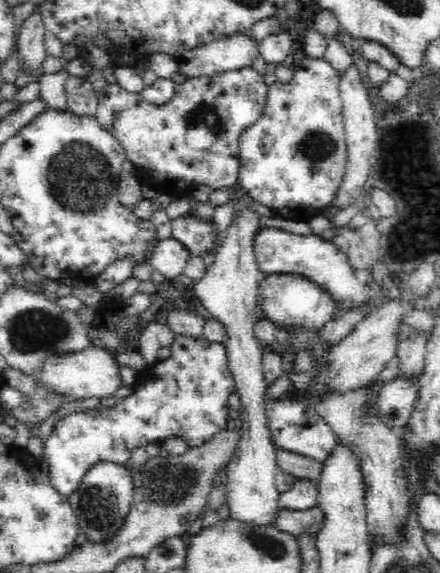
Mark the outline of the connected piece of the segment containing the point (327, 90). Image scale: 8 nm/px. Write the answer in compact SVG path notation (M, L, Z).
M324 57L303 58L288 83L275 81L268 86L268 98L261 118L240 134L238 149L241 168L236 187L241 186L248 196L267 206L276 216L307 222L331 205L337 192L341 190L348 159L340 99L340 76L331 64Z

